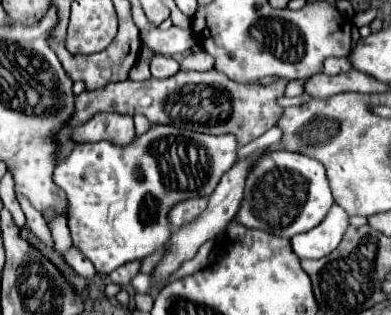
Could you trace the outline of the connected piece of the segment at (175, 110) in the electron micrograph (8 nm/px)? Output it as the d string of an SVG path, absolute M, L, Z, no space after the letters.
M179 71L169 79L149 79L141 83L123 81L123 83L109 83L107 87L99 87L95 91L83 91L75 99L75 115L71 123L65 127L73 129L79 123L87 123L99 111L111 111L119 115L145 115L151 123L159 125L173 125L197 133L209 135L223 135L233 133L239 139L239 145L247 145L249 141L263 135L269 127L273 127L283 113L283 109L275 103L277 97L283 95L287 79L281 79L267 87L257 85L241 85L223 73L205 71Z

